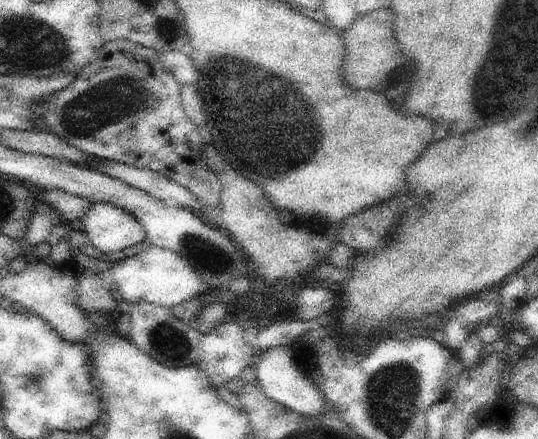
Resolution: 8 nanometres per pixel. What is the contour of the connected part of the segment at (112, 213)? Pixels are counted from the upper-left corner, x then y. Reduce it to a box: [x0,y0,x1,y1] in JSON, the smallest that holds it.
[81,202,147,254]

